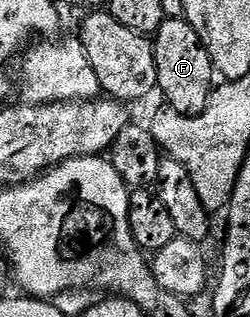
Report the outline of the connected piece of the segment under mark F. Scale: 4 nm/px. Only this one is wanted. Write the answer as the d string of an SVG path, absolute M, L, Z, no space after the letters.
M184 18L167 19L154 38L154 60L157 66L157 89L162 90L165 103L181 115L199 115L207 106L216 76L211 58L199 34Z

